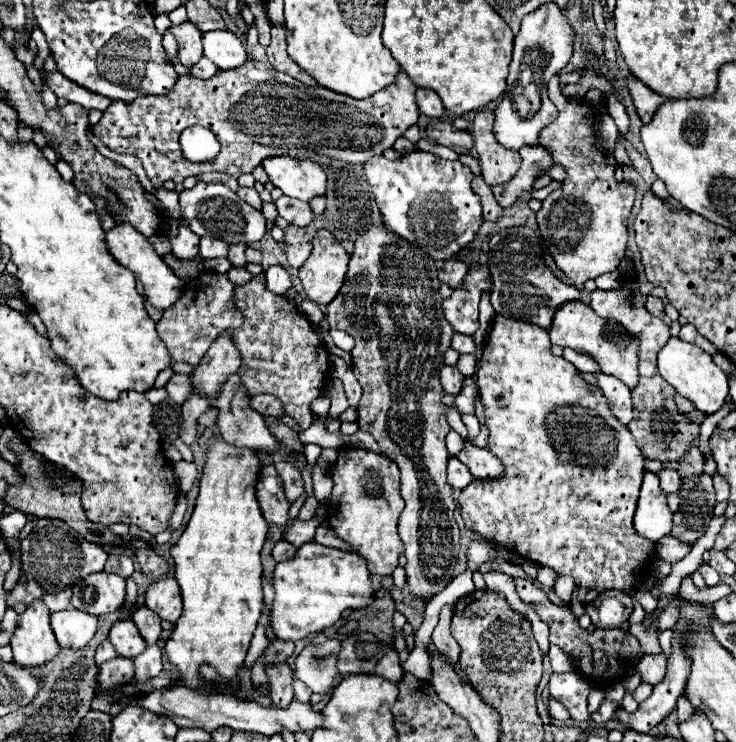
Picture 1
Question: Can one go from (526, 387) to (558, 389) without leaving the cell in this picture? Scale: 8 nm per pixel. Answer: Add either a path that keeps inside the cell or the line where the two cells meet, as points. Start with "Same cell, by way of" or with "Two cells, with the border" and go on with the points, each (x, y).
Same cell, by way of (542, 388)

